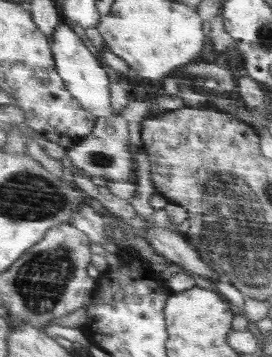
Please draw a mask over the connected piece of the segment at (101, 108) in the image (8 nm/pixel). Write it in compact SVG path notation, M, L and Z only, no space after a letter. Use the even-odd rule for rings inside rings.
M66 20L58 26L54 34L53 51L57 60L58 72L69 85L70 92L82 102L86 110L101 117L115 116L113 105L113 83L110 82L110 74L100 60L92 54L92 50L86 46L86 42L72 30L71 24Z

